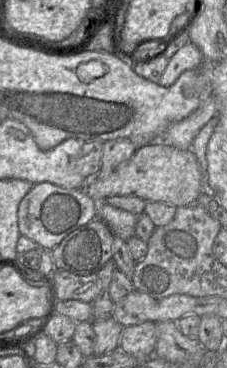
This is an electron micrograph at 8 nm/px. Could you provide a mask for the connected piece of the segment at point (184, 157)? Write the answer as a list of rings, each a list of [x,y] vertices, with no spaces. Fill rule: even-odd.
[[[161,142],[139,146],[134,155],[110,174],[98,173],[82,188],[97,203],[115,195],[133,195],[145,201],[163,202],[176,207],[195,203],[204,191],[204,176],[191,149],[178,149]]]

